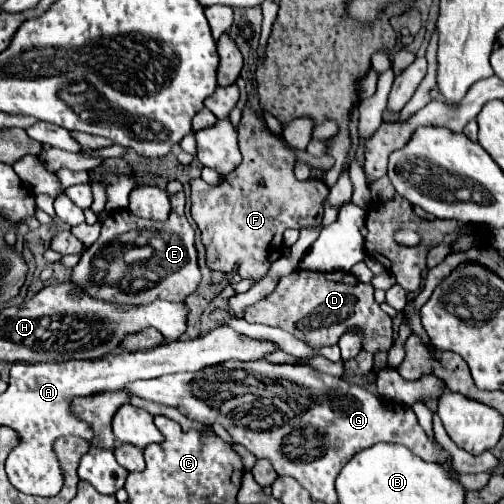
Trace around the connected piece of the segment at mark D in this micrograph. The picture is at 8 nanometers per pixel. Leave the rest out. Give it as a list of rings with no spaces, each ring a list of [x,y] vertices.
[[[295,270],[279,280],[277,288],[255,306],[247,308],[245,320],[253,324],[267,324],[287,330],[309,348],[319,350],[323,346],[337,344],[343,330],[359,326],[365,332],[363,350],[377,354],[391,350],[393,346],[393,320],[373,300],[373,286],[359,282],[351,272],[313,272]]]

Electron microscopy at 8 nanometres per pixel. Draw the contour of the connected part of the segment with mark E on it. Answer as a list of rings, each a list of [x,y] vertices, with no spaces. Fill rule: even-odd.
[[[177,192],[171,196],[171,214],[165,222],[143,220],[129,210],[111,212],[109,218],[103,222],[99,240],[83,252],[79,264],[71,270],[69,280],[79,286],[83,294],[105,300],[109,304],[145,306],[155,300],[185,302],[185,298],[193,294],[201,282],[195,232],[185,218],[185,194]],[[127,232],[139,232],[139,236],[143,236],[145,232],[145,240],[139,244],[151,248],[151,256],[147,260],[133,260],[129,262],[129,266],[123,262],[121,246],[115,240]]]

